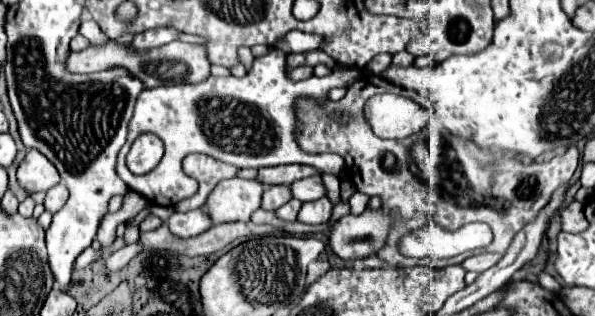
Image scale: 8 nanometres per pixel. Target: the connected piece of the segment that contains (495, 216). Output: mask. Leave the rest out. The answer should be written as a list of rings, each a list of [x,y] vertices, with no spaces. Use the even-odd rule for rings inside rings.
[[[363,77],[363,79],[357,79],[349,89],[347,89],[347,95],[341,99],[341,101],[315,101],[315,99],[297,99],[295,101],[295,117],[297,117],[297,143],[303,151],[307,153],[337,153],[345,159],[345,167],[347,167],[347,173],[351,175],[351,181],[355,183],[357,191],[365,193],[365,195],[379,195],[383,199],[383,207],[389,207],[393,213],[397,213],[401,217],[401,225],[397,223],[397,227],[389,233],[389,239],[387,239],[387,245],[385,249],[381,249],[377,255],[381,259],[385,259],[387,263],[395,265],[395,267],[411,267],[411,265],[433,265],[431,259],[411,259],[411,257],[405,257],[401,255],[399,251],[399,239],[407,233],[407,227],[415,227],[415,219],[417,217],[409,217],[409,213],[427,213],[427,217],[433,217],[435,221],[439,221],[439,209],[447,209],[447,219],[453,219],[455,217],[455,225],[451,225],[451,231],[467,225],[467,223],[475,223],[475,221],[483,221],[491,227],[493,231],[493,241],[491,245],[485,247],[485,251],[491,251],[491,253],[505,253],[507,247],[511,245],[513,237],[525,227],[529,225],[529,221],[535,221],[537,219],[537,213],[541,213],[541,209],[551,201],[553,197],[553,191],[559,189],[561,185],[567,185],[569,179],[573,177],[575,169],[577,169],[577,161],[579,161],[579,151],[577,147],[571,147],[565,151],[565,155],[559,155],[559,157],[553,157],[551,161],[543,161],[543,163],[531,163],[531,165],[523,165],[515,159],[495,159],[491,153],[485,153],[481,151],[477,145],[473,145],[471,141],[465,141],[465,139],[459,139],[455,135],[451,135],[449,131],[433,131],[429,133],[429,129],[421,131],[419,135],[413,135],[409,139],[401,139],[401,141],[389,141],[389,139],[379,139],[371,125],[367,123],[365,119],[365,113],[363,113],[363,107],[367,103],[367,99],[371,95],[377,95],[377,93],[395,93],[395,95],[403,95],[403,97],[409,97],[413,101],[417,101],[417,104],[421,108],[428,110],[433,107],[428,95],[429,89],[427,86],[422,87],[419,93],[415,91],[407,91],[407,89],[401,89],[397,85],[391,85],[387,83],[385,79],[381,77]],[[345,109],[351,109],[355,113],[355,121],[351,121],[349,125],[339,125],[335,121],[329,121],[331,119],[331,113],[333,111],[345,111]]]

